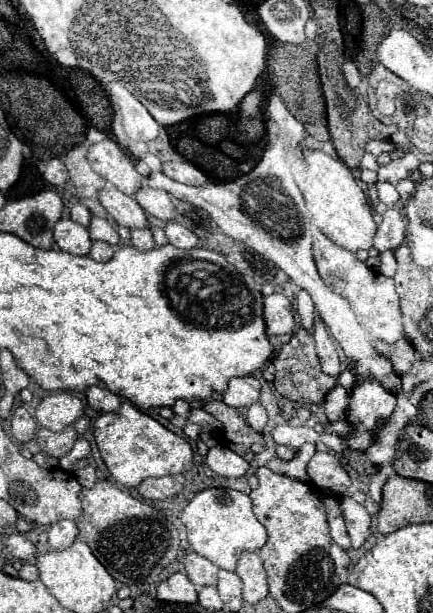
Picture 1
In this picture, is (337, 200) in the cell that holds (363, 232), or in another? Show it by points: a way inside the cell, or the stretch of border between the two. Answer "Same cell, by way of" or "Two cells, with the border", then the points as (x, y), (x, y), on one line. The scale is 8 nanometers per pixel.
Same cell, by way of (356, 215)

